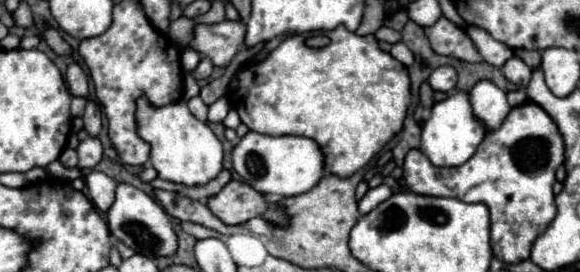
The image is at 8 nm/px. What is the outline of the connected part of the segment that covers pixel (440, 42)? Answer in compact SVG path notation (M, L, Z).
M441 17L439 25L429 27L429 43L431 49L439 55L449 55L467 63L481 61L481 55L479 51L475 51L469 35L455 23L451 23L447 17Z

